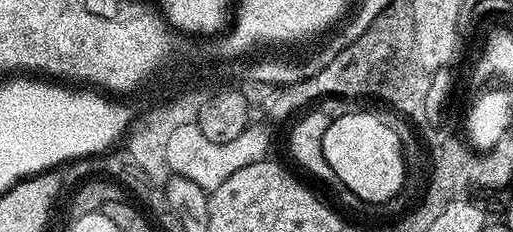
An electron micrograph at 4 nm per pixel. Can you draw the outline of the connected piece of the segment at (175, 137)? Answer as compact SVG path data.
M253 122L243 130L243 134L239 134L239 138L233 139L232 142L210 142L203 135L203 130L199 130L194 123L178 127L172 132L172 137L168 139L166 154L167 166L172 175L187 178L195 182L195 186L210 193L223 186L223 182L227 182L231 174L243 170L243 166L251 166L270 155L269 132L265 128L260 128L257 122Z

